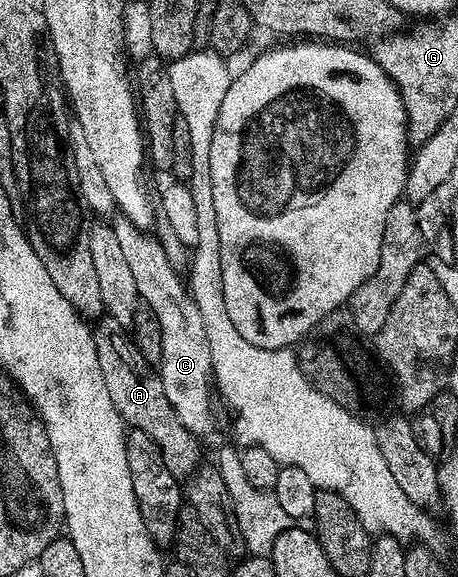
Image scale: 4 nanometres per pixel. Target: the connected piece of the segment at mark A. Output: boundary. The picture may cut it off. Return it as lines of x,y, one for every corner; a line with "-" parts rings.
102,314
92,324
91,330
95,349
99,353
99,369
103,369
103,381
107,381
107,393
111,393
111,401
117,412
132,430
147,433
147,437
155,441
161,454
159,462
171,474
178,477
192,476
198,470
197,462
201,459
198,436
192,435
175,415
175,409
171,409
167,393
163,393
163,381
154,364
142,357
130,332
119,325
115,317

